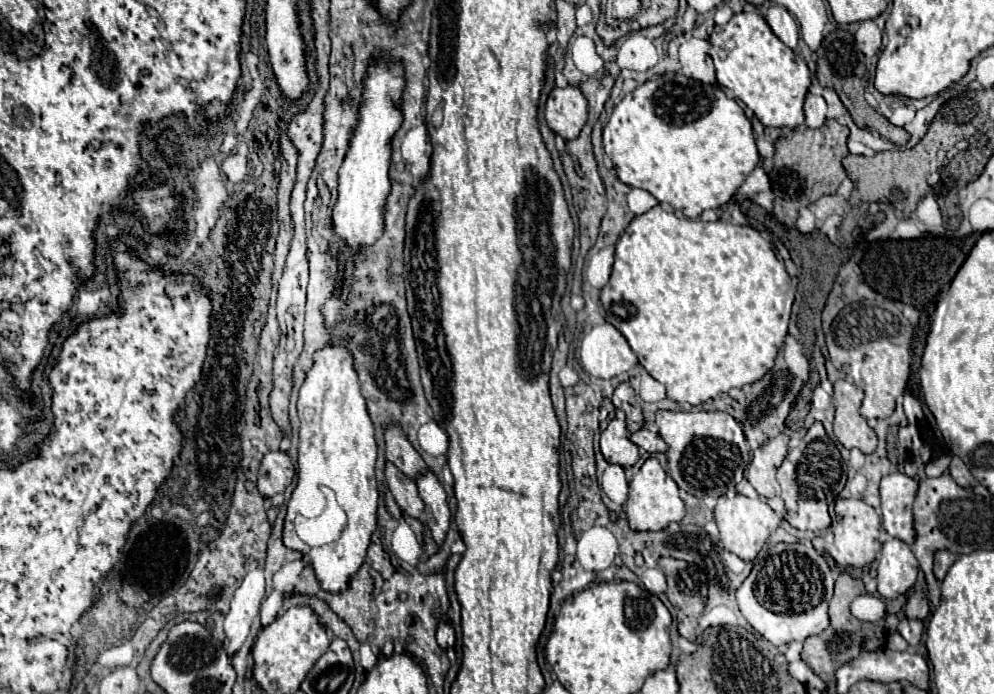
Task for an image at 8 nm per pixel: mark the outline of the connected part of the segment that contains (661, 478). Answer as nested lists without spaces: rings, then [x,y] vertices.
[[[650,456],[642,468],[634,474],[634,478],[630,480],[630,492],[628,492],[628,500],[626,500],[626,516],[630,522],[632,530],[664,530],[670,522],[680,522],[684,518],[686,510],[684,510],[684,502],[678,496],[678,486],[676,482],[664,472],[664,468],[660,466],[660,462]]]

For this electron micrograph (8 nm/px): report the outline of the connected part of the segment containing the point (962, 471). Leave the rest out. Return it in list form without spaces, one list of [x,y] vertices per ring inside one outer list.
[[[952,458],[952,464],[950,464],[948,472],[950,472],[950,476],[952,476],[960,486],[964,486],[964,488],[970,488],[970,486],[976,484],[974,476],[970,474],[970,470],[964,466],[964,462],[962,462],[960,458]]]

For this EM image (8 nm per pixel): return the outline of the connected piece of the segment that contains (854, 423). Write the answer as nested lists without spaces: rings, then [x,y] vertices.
[[[848,380],[834,382],[834,400],[836,400],[836,418],[834,434],[844,448],[858,448],[864,454],[872,454],[878,444],[876,432],[860,416],[858,408],[862,404],[862,390]]]

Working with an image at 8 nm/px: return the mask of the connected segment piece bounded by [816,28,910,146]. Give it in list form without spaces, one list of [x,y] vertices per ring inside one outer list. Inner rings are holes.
[[[836,28],[834,32],[830,32],[824,40],[822,46],[816,50],[818,56],[818,82],[820,86],[828,86],[832,90],[836,90],[836,94],[840,96],[842,104],[848,108],[848,112],[852,114],[852,120],[856,122],[858,128],[868,128],[872,132],[878,132],[880,136],[884,136],[886,140],[890,140],[896,146],[904,146],[910,140],[910,134],[904,128],[898,128],[894,124],[890,124],[884,116],[880,116],[874,108],[870,108],[864,100],[864,76],[866,76],[866,58],[864,54],[858,50],[854,36],[844,30],[844,28]]]

